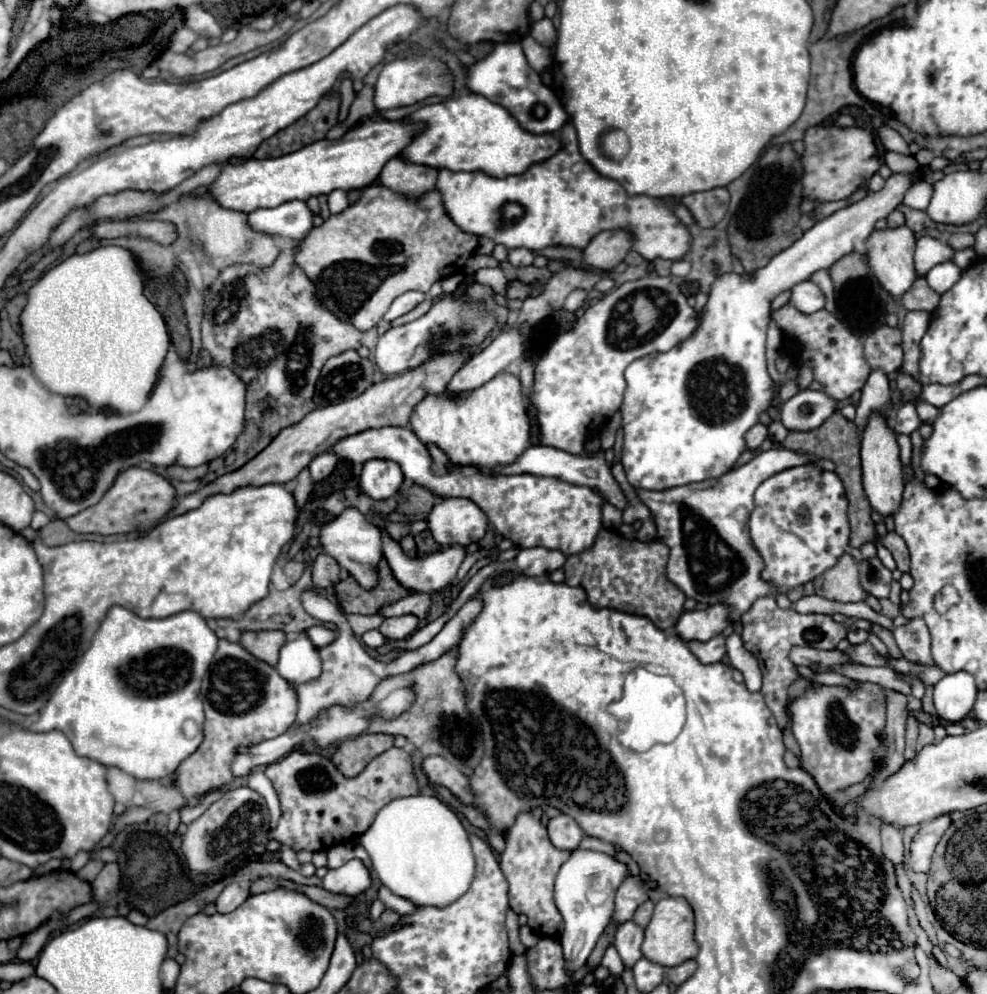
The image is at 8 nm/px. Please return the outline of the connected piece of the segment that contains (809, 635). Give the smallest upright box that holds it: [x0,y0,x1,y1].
[741,598,845,728]

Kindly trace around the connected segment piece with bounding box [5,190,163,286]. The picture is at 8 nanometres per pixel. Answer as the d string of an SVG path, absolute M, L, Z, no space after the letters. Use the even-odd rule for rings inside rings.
M123 190L123 192L119 192L119 194L107 194L107 196L101 196L101 198L97 198L93 204L89 204L89 206L83 206L83 208L75 208L75 210L71 210L65 218L63 218L63 222L59 224L59 226L55 226L55 230L49 234L49 238L47 238L47 242L39 248L39 250L33 250L33 252L29 252L25 258L23 258L23 262L15 268L15 272L7 278L7 286L17 286L19 282L21 282L21 274L23 272L27 272L29 268L33 268L47 252L51 252L51 250L55 250L55 248L61 248L61 246L65 246L73 236L75 236L75 232L79 232L81 228L85 228L85 226L91 226L91 224L97 224L97 222L101 222L101 220L129 220L129 218L137 218L137 216L143 216L143 214L151 214L151 212L159 212L163 206L161 206L161 194L157 194L157 192L151 192L151 190L147 190L147 192L139 192L139 190Z

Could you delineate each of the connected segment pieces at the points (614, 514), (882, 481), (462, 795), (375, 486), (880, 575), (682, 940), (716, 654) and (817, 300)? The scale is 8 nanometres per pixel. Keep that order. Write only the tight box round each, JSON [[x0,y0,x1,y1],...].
[[603,502,621,530],[861,414,903,518],[423,756,473,804],[359,460,403,500],[857,556,891,598],[643,898,697,966],[685,636,725,664],[789,280,825,314]]

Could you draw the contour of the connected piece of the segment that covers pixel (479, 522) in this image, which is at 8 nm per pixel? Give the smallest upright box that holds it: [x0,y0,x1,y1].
[429,498,489,546]

